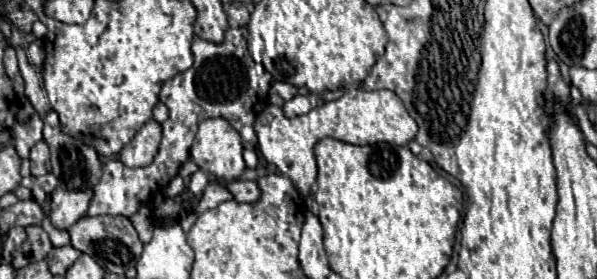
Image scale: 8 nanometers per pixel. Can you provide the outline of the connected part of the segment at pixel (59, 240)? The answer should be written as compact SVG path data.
M44 217L42 228L50 234L50 240L52 240L54 246L66 246L66 244L70 244L70 234L68 234L66 230L58 230L58 228L54 228L49 217Z

